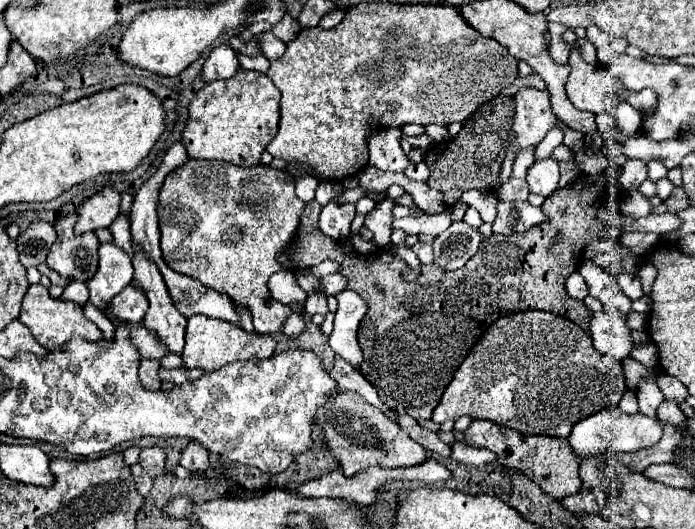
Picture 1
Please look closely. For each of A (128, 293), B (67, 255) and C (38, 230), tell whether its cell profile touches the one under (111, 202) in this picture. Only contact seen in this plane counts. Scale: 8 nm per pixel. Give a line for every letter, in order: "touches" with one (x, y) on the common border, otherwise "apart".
A: apart
B: touches (76, 224)
C: apart

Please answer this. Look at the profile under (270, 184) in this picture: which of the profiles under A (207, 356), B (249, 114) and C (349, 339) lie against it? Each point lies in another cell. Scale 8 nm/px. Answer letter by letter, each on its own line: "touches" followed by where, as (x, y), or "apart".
A: touches (262, 333)
B: touches (224, 161)
C: apart

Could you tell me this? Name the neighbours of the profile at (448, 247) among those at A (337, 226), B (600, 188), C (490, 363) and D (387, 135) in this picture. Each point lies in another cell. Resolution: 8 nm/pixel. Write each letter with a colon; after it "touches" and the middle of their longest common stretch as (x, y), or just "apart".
A: apart
B: touches (463, 265)
C: apart
D: apart

